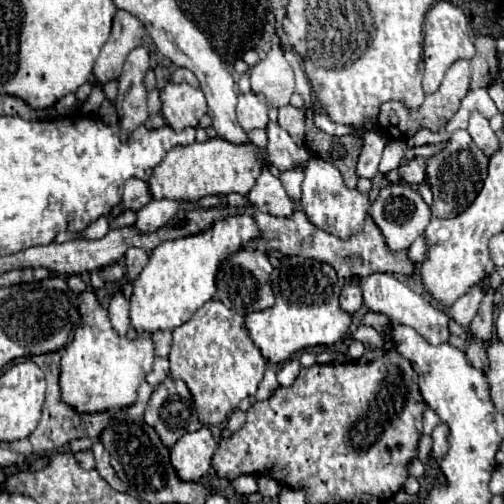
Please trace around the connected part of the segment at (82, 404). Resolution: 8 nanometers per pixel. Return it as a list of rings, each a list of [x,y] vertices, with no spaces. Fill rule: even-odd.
[[[94,292],[80,296],[80,324],[74,340],[64,348],[60,388],[62,398],[76,410],[100,412],[110,408],[124,408],[136,402],[136,390],[154,362],[154,342],[150,338],[138,338],[128,342],[120,338],[108,322],[106,308],[96,300]]]

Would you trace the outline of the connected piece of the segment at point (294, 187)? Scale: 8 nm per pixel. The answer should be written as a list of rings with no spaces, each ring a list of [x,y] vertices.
[[[294,168],[294,170],[286,170],[280,174],[280,182],[282,186],[286,188],[286,194],[298,202],[300,200],[300,184],[304,180],[304,172],[300,168]]]

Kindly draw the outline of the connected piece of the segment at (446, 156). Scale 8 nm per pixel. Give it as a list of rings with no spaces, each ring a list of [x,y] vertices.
[[[456,130],[448,146],[432,158],[426,172],[428,172],[428,184],[434,192],[432,216],[452,218],[452,214],[460,214],[460,210],[466,210],[480,192],[480,186],[484,184],[488,172],[488,156],[474,144],[468,130]]]

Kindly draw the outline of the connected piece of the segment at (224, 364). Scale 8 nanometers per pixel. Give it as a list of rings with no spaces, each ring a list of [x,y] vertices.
[[[210,300],[186,324],[174,328],[172,338],[170,374],[188,384],[202,424],[222,424],[246,396],[256,394],[266,360],[248,338],[244,318],[238,312],[218,300]]]

